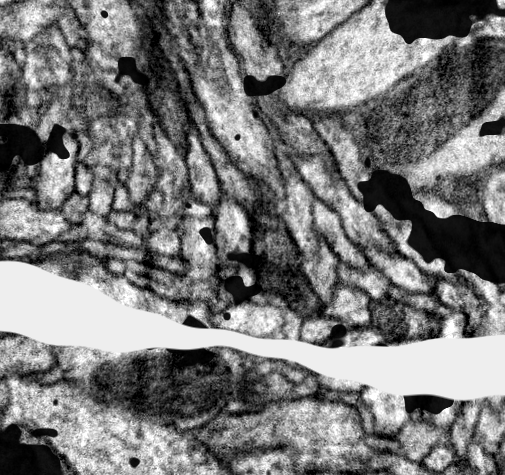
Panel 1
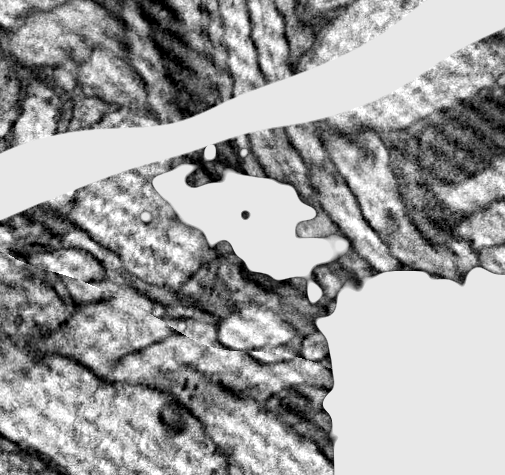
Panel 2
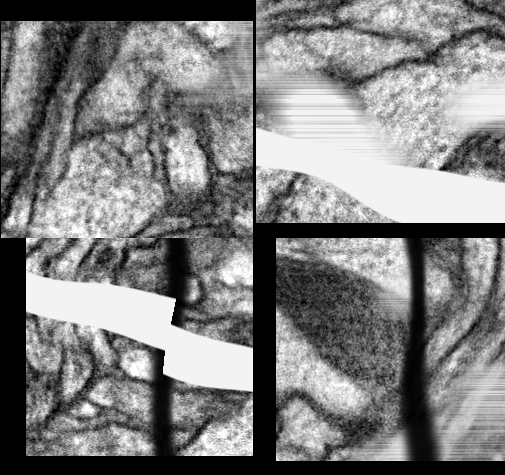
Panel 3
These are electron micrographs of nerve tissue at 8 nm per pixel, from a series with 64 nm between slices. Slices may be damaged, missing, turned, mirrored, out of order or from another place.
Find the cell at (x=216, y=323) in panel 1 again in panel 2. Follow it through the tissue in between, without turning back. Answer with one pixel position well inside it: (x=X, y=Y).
(x=253, y=326)

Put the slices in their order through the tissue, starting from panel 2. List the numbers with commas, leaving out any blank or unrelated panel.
2, 3, 1

